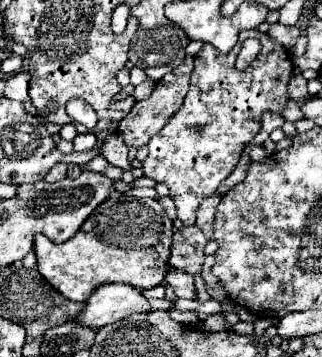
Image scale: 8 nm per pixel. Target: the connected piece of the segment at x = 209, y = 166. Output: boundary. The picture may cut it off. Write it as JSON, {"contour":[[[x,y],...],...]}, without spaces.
{"contour":[[[257,29],[243,33],[243,39],[247,37],[259,39],[263,47],[255,61],[243,71],[235,67],[241,43],[225,55],[209,43],[203,45],[194,57],[191,89],[185,103],[149,141],[145,177],[169,185],[169,197],[175,201],[177,217],[183,225],[195,225],[195,213],[201,201],[213,195],[219,183],[231,175],[245,145],[249,145],[261,129],[261,115],[265,111],[281,113],[289,99],[287,81],[293,75],[293,63],[285,49],[279,43],[269,41],[269,37]]]}

